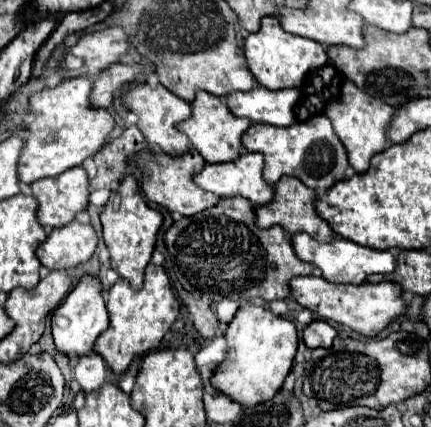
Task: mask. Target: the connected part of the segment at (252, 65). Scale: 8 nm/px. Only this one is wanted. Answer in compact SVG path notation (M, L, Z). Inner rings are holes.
M262 17L260 29L244 39L244 57L254 79L262 87L274 91L286 87L300 87L310 69L322 67L328 61L326 49L320 43L292 33L284 33L276 17Z

